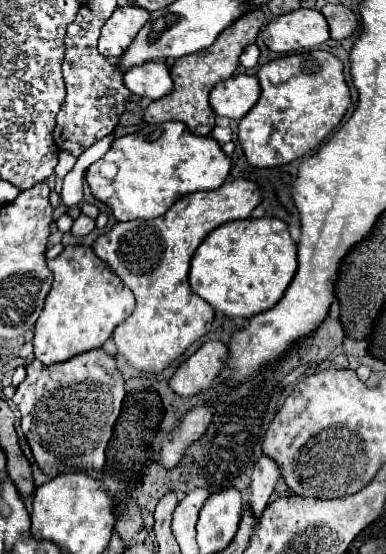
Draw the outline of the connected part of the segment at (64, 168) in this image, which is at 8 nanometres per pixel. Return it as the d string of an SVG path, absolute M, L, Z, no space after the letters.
M59 151L59 163L57 163L57 177L63 179L75 165L75 157L69 151Z

